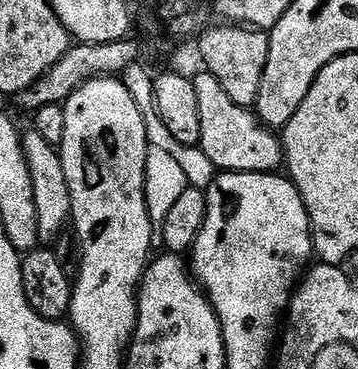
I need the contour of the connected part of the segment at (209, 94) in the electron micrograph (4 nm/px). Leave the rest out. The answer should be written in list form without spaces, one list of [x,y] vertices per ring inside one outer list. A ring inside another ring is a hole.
[[[197,64],[190,70],[190,77],[194,84],[194,104],[198,107],[198,141],[206,156],[217,162],[224,172],[263,171],[272,154],[271,144],[263,138],[265,135],[254,128],[249,115],[234,100],[230,100],[226,88],[218,84],[218,76],[214,76],[208,66]]]

